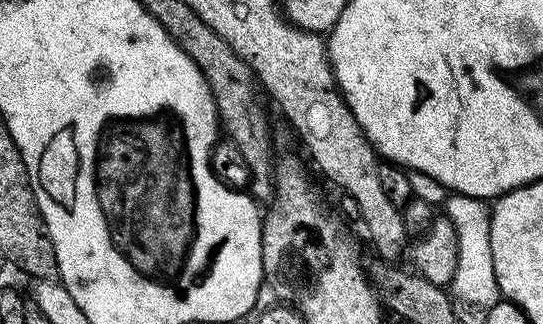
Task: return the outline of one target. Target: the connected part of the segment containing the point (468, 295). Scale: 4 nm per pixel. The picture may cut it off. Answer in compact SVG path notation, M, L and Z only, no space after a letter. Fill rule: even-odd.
M452 194L445 203L445 218L457 231L457 269L451 278L450 286L455 287L454 294L465 301L473 301L475 305L489 308L500 302L501 296L497 285L497 273L493 269L493 249L491 248L491 207L482 199L474 199L468 195Z

